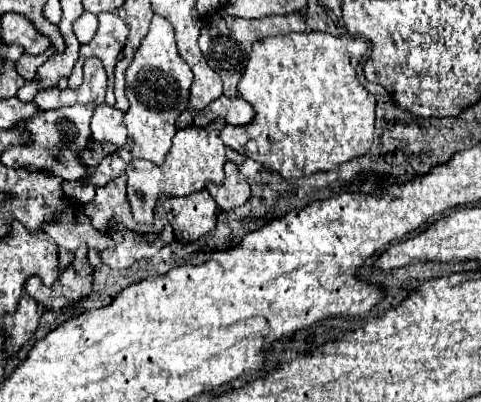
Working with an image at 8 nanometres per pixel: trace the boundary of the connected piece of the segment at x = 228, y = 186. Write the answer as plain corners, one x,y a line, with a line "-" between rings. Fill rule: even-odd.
226,161
224,171
226,171
226,177
224,177
222,185
206,183
206,189
210,191
210,195
214,197
214,201
218,203
220,209
230,211
230,209
244,205
244,201
250,197
250,187
248,187
246,179
240,175
236,163

